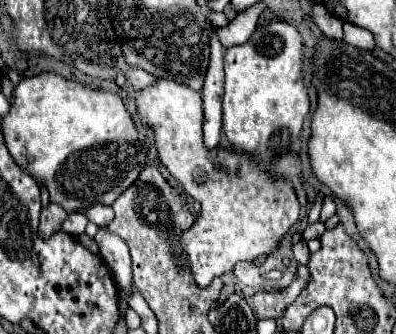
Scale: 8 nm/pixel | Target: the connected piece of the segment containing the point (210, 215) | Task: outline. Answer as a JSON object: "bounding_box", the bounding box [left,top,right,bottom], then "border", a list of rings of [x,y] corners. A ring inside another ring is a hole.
{"bounding_box":[136,78,300,288],"border":[[[160,78],[138,92],[136,116],[142,124],[152,126],[160,162],[202,204],[202,216],[182,238],[198,286],[204,288],[212,278],[230,272],[238,260],[256,260],[270,254],[298,220],[300,206],[288,182],[270,180],[268,170],[244,160],[238,152],[222,148],[208,152],[204,148],[202,96],[198,92]]]}

